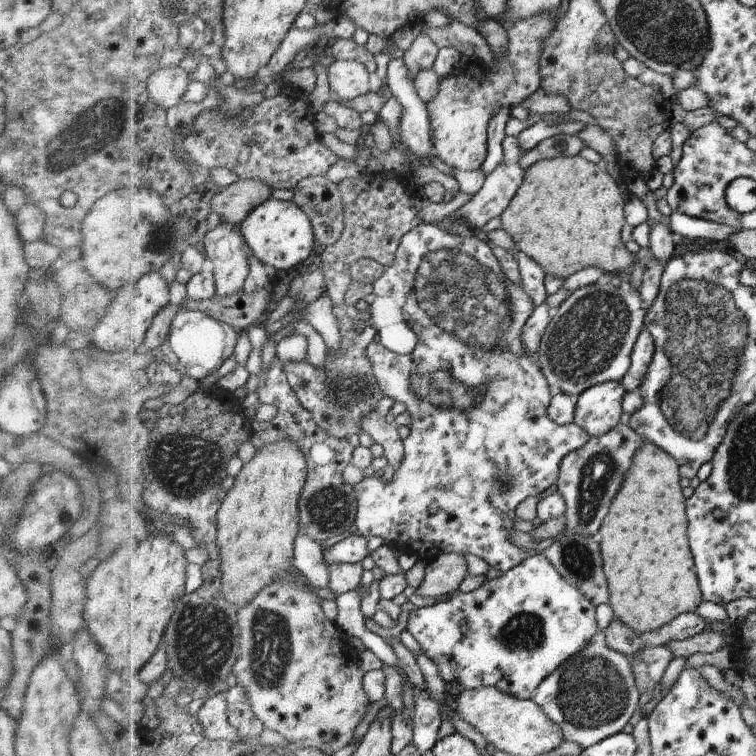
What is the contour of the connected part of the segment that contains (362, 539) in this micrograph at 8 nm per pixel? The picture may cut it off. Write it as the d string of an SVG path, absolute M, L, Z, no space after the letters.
M358 532L344 537L336 546L325 550L325 560L329 565L334 563L359 563L372 555L369 538Z

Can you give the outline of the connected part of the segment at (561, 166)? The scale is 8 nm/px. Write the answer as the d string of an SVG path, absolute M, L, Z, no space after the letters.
M559 155L554 159L541 159L525 169L524 178L522 184L518 187L514 198L508 203L506 210L501 214L501 228L504 229L510 238L514 241L516 248L520 249L524 254L527 254L530 258L533 258L544 270L545 274L552 274L558 278L568 278L574 272L588 268L588 266L596 266L600 268L604 273L610 275L620 275L623 278L627 278L629 271L628 268L637 261L636 254L632 253L625 245L629 236L629 228L626 224L626 194L622 194L623 178L619 176L616 170L610 166L606 166L606 163L600 164L599 162L591 162L590 158L582 158L582 156L575 155L571 157L565 157Z

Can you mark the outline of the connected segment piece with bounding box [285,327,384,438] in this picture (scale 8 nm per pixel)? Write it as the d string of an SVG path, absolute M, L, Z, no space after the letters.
M342 328L343 344L337 351L330 351L326 366L318 368L309 360L294 361L285 365L290 384L310 409L317 422L336 437L364 434L364 419L376 412L376 404L384 398L380 383L374 374L374 365L368 348L362 348L359 334L352 328Z

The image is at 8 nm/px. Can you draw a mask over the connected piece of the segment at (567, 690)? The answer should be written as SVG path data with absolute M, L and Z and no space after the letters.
M601 638L590 641L589 645L586 645L580 653L566 660L552 674L549 674L537 686L532 700L540 704L545 713L561 728L564 740L576 742L584 750L615 735L616 732L622 732L622 728L628 724L628 720L632 718L632 714L638 706L638 691L628 657L612 650Z

